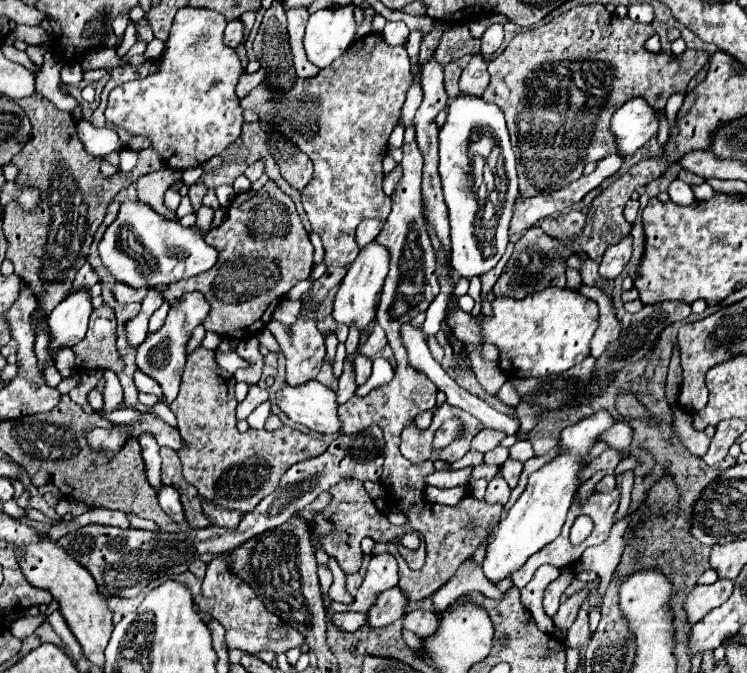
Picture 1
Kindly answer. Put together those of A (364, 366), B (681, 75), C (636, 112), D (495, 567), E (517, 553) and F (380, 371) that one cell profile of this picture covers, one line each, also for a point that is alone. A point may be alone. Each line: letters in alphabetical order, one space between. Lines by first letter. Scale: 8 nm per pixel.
A
B
C
D E
F

